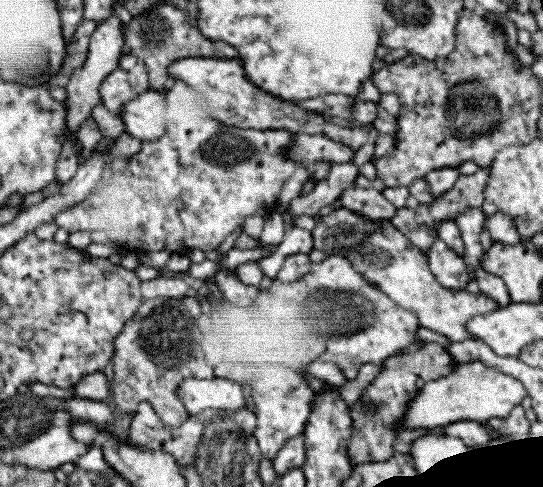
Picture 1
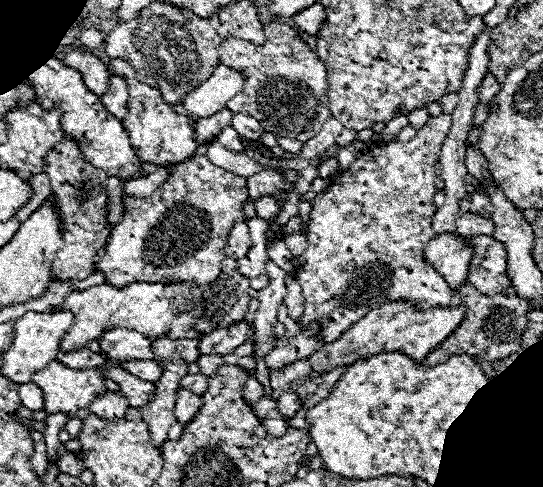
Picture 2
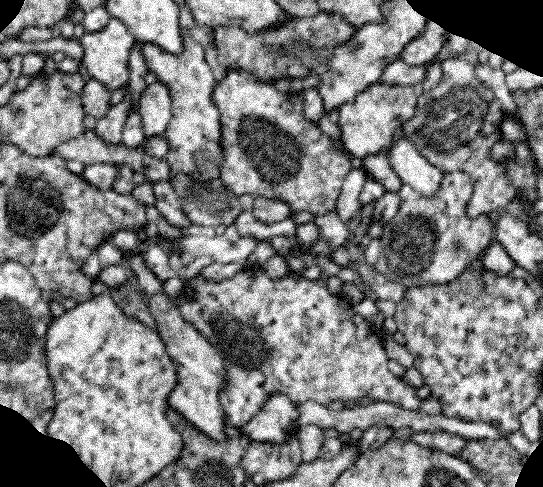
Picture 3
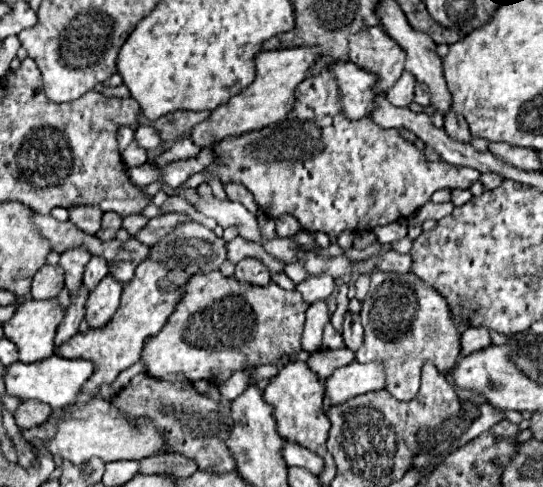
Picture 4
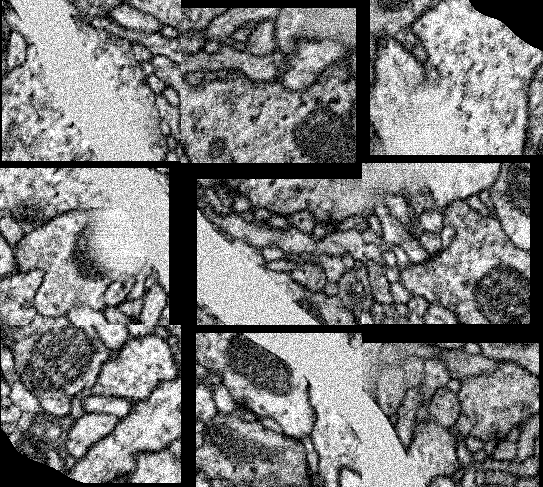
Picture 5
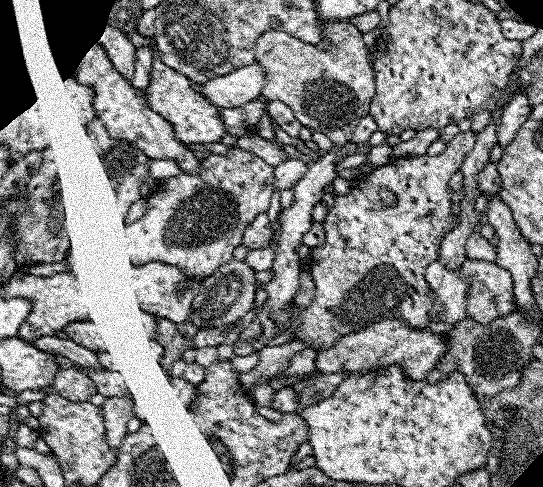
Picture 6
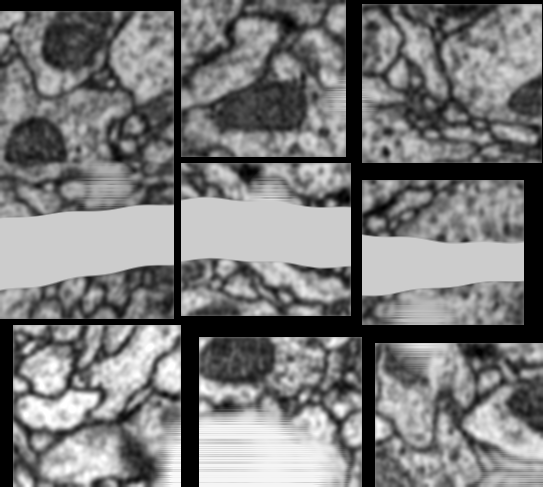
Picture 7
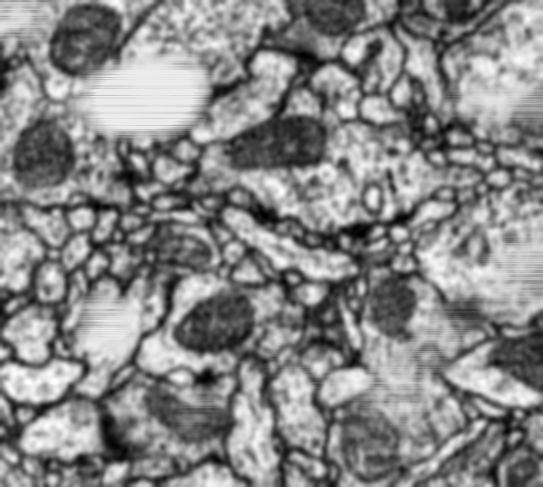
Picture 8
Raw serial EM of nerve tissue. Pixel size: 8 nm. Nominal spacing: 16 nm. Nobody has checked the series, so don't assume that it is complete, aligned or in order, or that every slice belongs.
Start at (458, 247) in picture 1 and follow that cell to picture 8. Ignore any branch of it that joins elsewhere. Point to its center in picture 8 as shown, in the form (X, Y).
(97, 264)

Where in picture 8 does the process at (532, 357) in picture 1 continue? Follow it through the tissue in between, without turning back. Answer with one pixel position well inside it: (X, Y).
(22, 415)

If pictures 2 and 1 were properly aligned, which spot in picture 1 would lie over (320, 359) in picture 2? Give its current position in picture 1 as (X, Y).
(312, 125)

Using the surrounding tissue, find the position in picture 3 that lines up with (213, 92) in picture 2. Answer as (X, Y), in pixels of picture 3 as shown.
(416, 170)

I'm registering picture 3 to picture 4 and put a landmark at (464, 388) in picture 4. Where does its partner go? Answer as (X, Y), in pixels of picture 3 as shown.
(511, 213)

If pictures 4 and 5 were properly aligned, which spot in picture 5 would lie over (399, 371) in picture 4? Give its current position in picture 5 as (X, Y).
(59, 294)

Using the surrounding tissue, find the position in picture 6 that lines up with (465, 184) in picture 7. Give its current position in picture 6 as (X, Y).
(463, 112)

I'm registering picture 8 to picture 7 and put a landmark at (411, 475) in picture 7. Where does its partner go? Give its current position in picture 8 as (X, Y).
(395, 425)

